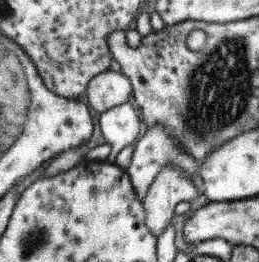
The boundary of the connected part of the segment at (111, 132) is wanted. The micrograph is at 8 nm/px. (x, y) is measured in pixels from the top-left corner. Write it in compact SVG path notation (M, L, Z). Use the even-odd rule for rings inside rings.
M120 104L99 113L98 126L105 142L111 147L105 161L113 163L120 150L136 140L140 132L140 117L130 104Z

